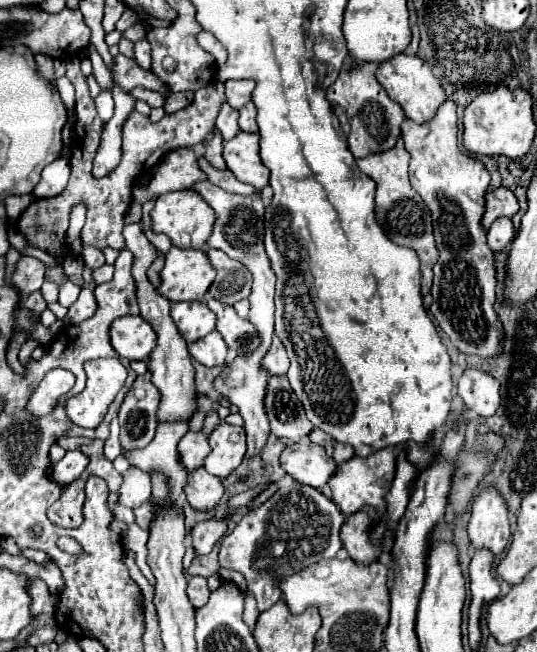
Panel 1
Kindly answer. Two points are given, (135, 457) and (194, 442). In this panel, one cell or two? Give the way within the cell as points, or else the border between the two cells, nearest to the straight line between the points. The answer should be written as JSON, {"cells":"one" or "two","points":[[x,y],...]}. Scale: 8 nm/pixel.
{"cells":"two","points":[[187,472],[183,468],[182,461],[179,460],[178,443],[189,431]]}

